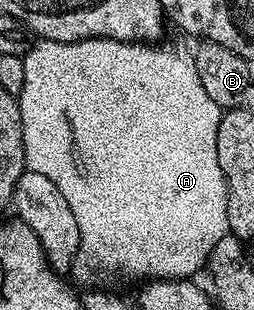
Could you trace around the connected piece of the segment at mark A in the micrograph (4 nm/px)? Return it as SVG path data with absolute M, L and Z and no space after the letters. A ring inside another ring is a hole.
M40 39L29 46L22 56L26 69L26 82L18 97L22 117L22 141L24 142L24 161L27 170L42 173L46 181L58 185L58 193L66 197L74 217L78 221L80 248L71 269L73 276L88 279L99 271L108 275L129 275L139 281L154 279L186 279L195 276L195 271L205 270L210 253L222 237L229 234L226 217L228 183L224 180L222 165L218 165L218 125L222 109L202 89L196 65L191 54L175 51L172 47L158 47L147 42L123 43L117 39L79 39L73 43Z

